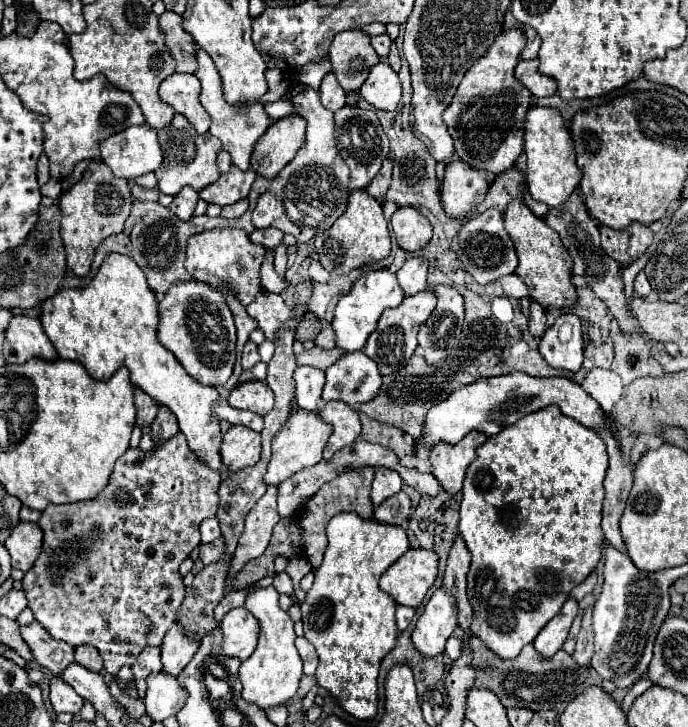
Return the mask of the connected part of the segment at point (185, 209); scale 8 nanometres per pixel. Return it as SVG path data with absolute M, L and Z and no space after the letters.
M184 186L176 196L174 202L170 204L170 210L180 218L180 220L188 220L194 214L194 206L198 202L198 192L190 190L190 186Z

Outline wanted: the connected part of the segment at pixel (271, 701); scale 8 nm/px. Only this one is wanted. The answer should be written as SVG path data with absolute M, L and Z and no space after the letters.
M274 586L262 588L258 592L250 592L244 604L246 610L250 610L260 620L260 638L258 646L252 652L248 660L240 666L240 682L242 682L242 698L246 702L256 704L260 710L270 710L278 706L286 706L290 698L298 690L298 682L302 678L302 660L296 650L296 634L294 634L294 622L290 616L278 608L278 592Z

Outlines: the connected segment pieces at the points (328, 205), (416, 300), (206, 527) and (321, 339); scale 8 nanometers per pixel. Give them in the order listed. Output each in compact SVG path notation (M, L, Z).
M306 88L292 102L296 104L296 112L308 122L306 142L296 158L286 164L284 170L270 182L268 192L258 198L258 204L252 212L252 224L256 228L274 226L282 232L292 234L298 242L308 242L316 234L326 232L334 224L334 220L346 210L348 166L334 146L334 118L332 112L320 104L318 92Z
M424 290L414 296L406 296L400 306L396 306L394 310L386 310L386 314L382 314L382 318L378 320L378 328L374 330L374 334L370 334L370 338L366 342L366 350L364 350L364 354L368 354L368 358L372 358L378 364L378 370L382 376L394 374L408 364L410 356L414 354L414 350L418 346L418 340L416 340L418 330L420 330L422 322L426 322L426 318L430 318L436 304L438 304L436 294L432 290Z
M208 518L206 522L200 524L200 532L202 532L202 542L208 544L208 542L214 542L216 538L220 538L220 526L218 526L218 520L216 518Z
M324 324L322 332L318 334L318 338L316 338L314 342L316 342L316 346L320 346L320 348L326 348L326 350L334 348L336 344L334 344L334 330L332 330L332 326L330 326L330 324Z

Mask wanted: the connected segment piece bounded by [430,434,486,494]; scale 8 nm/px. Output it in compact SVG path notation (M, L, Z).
M466 434L462 442L446 446L444 442L430 452L430 472L450 494L462 490L466 468L476 460L476 446L486 442L486 434Z

